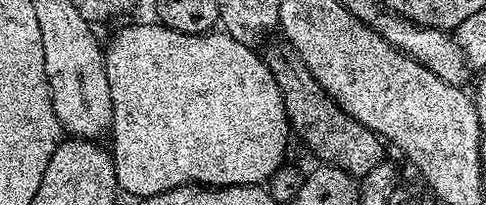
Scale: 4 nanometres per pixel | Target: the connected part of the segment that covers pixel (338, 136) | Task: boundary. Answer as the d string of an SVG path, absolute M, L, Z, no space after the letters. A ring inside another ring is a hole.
M286 41L272 43L262 51L264 64L270 69L278 89L282 93L282 101L286 109L286 117L290 124L290 131L296 135L317 155L319 162L324 165L341 167L354 177L362 177L374 169L374 165L385 162L385 144L366 125L354 121L343 111L334 100L318 85L314 73L306 69L306 61Z

